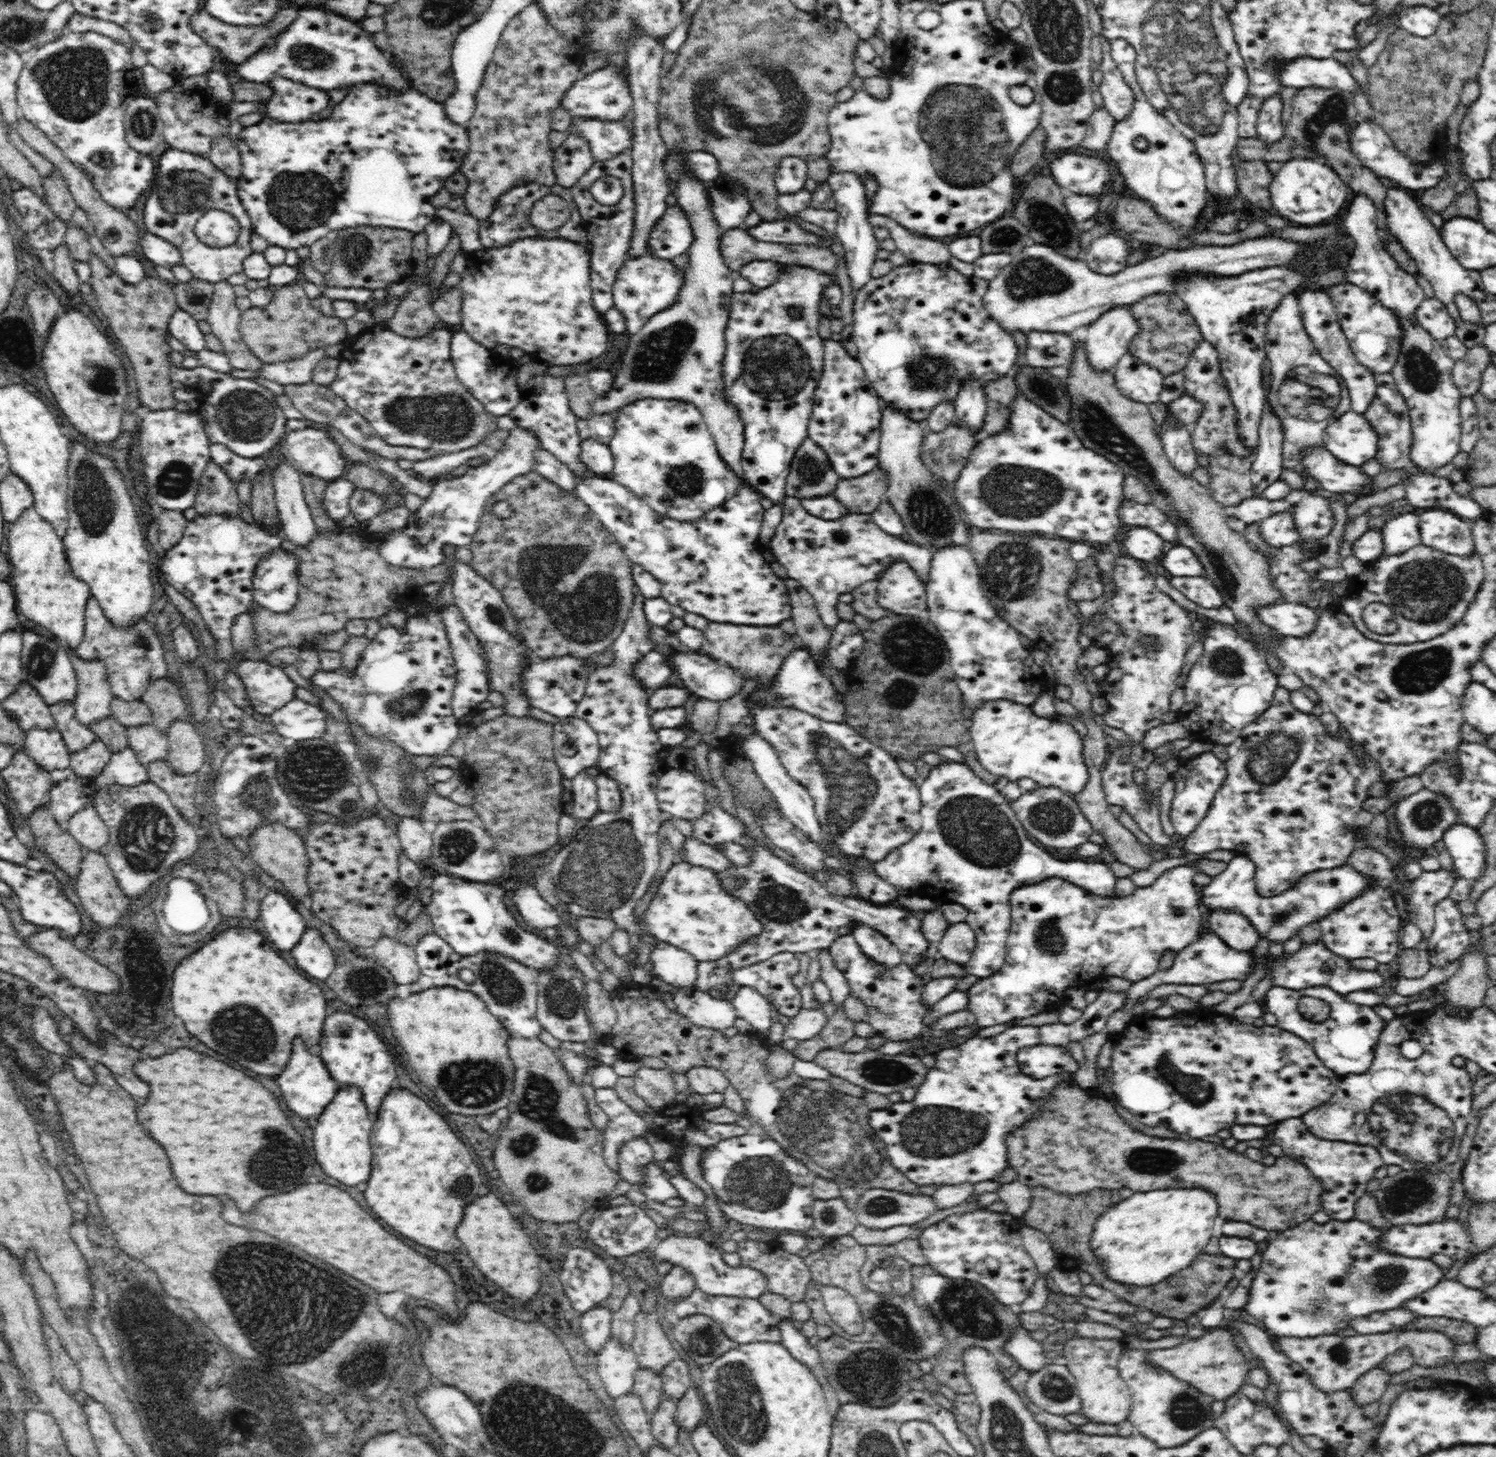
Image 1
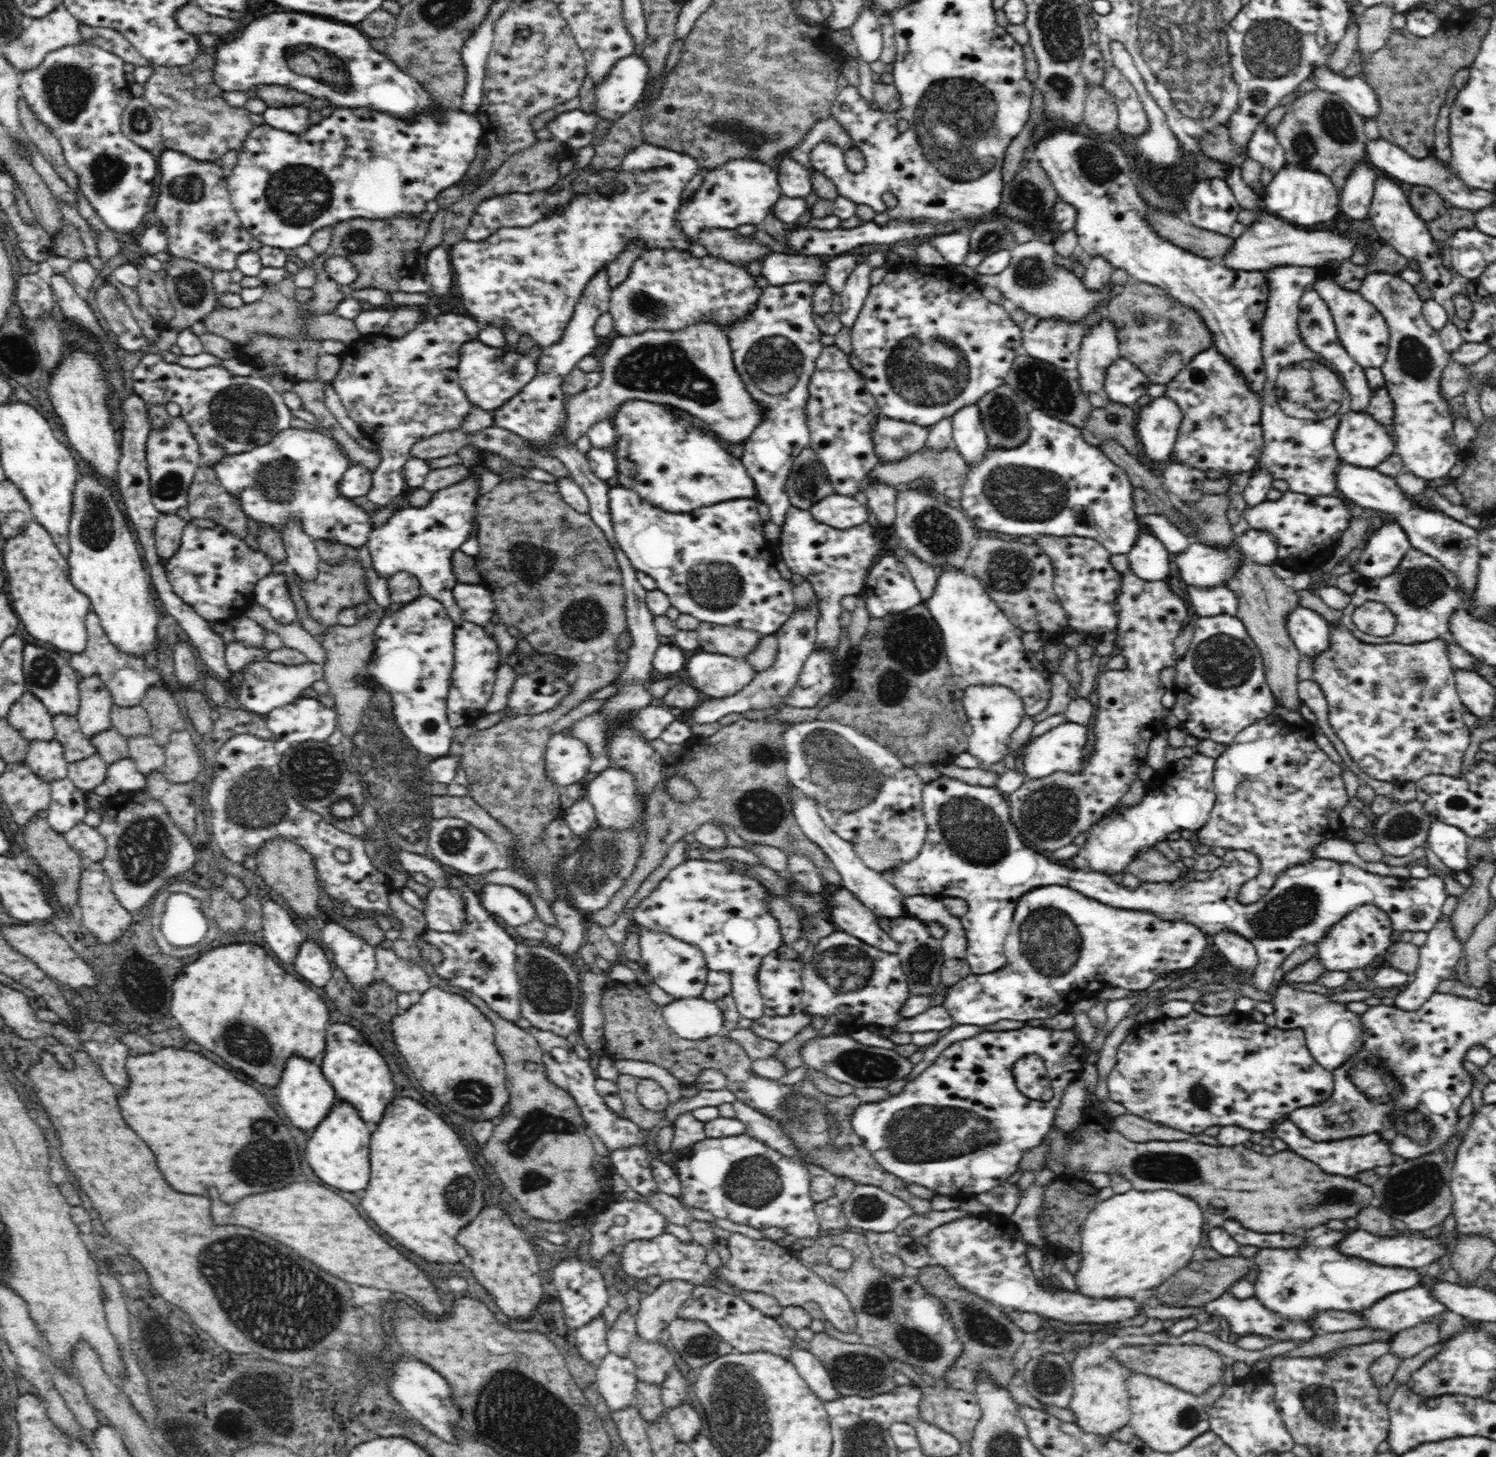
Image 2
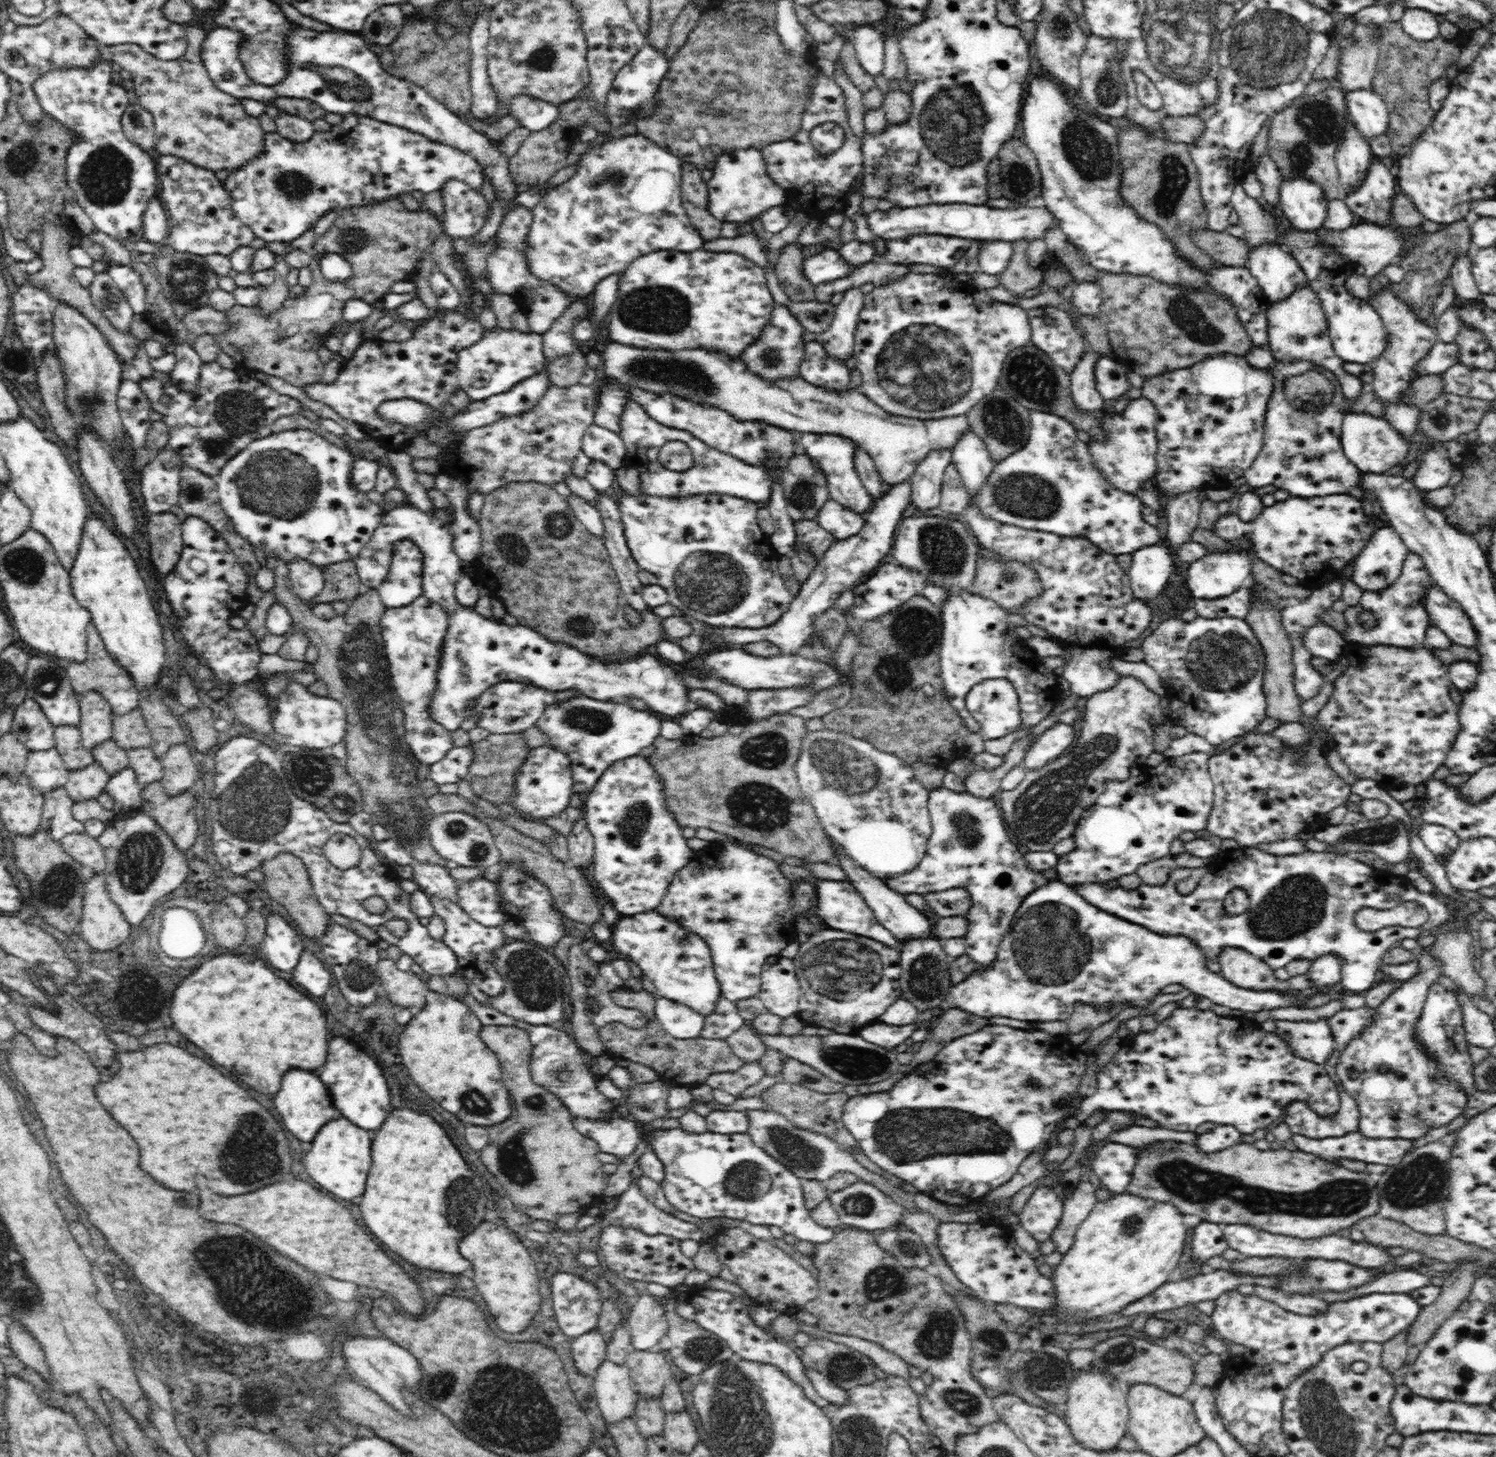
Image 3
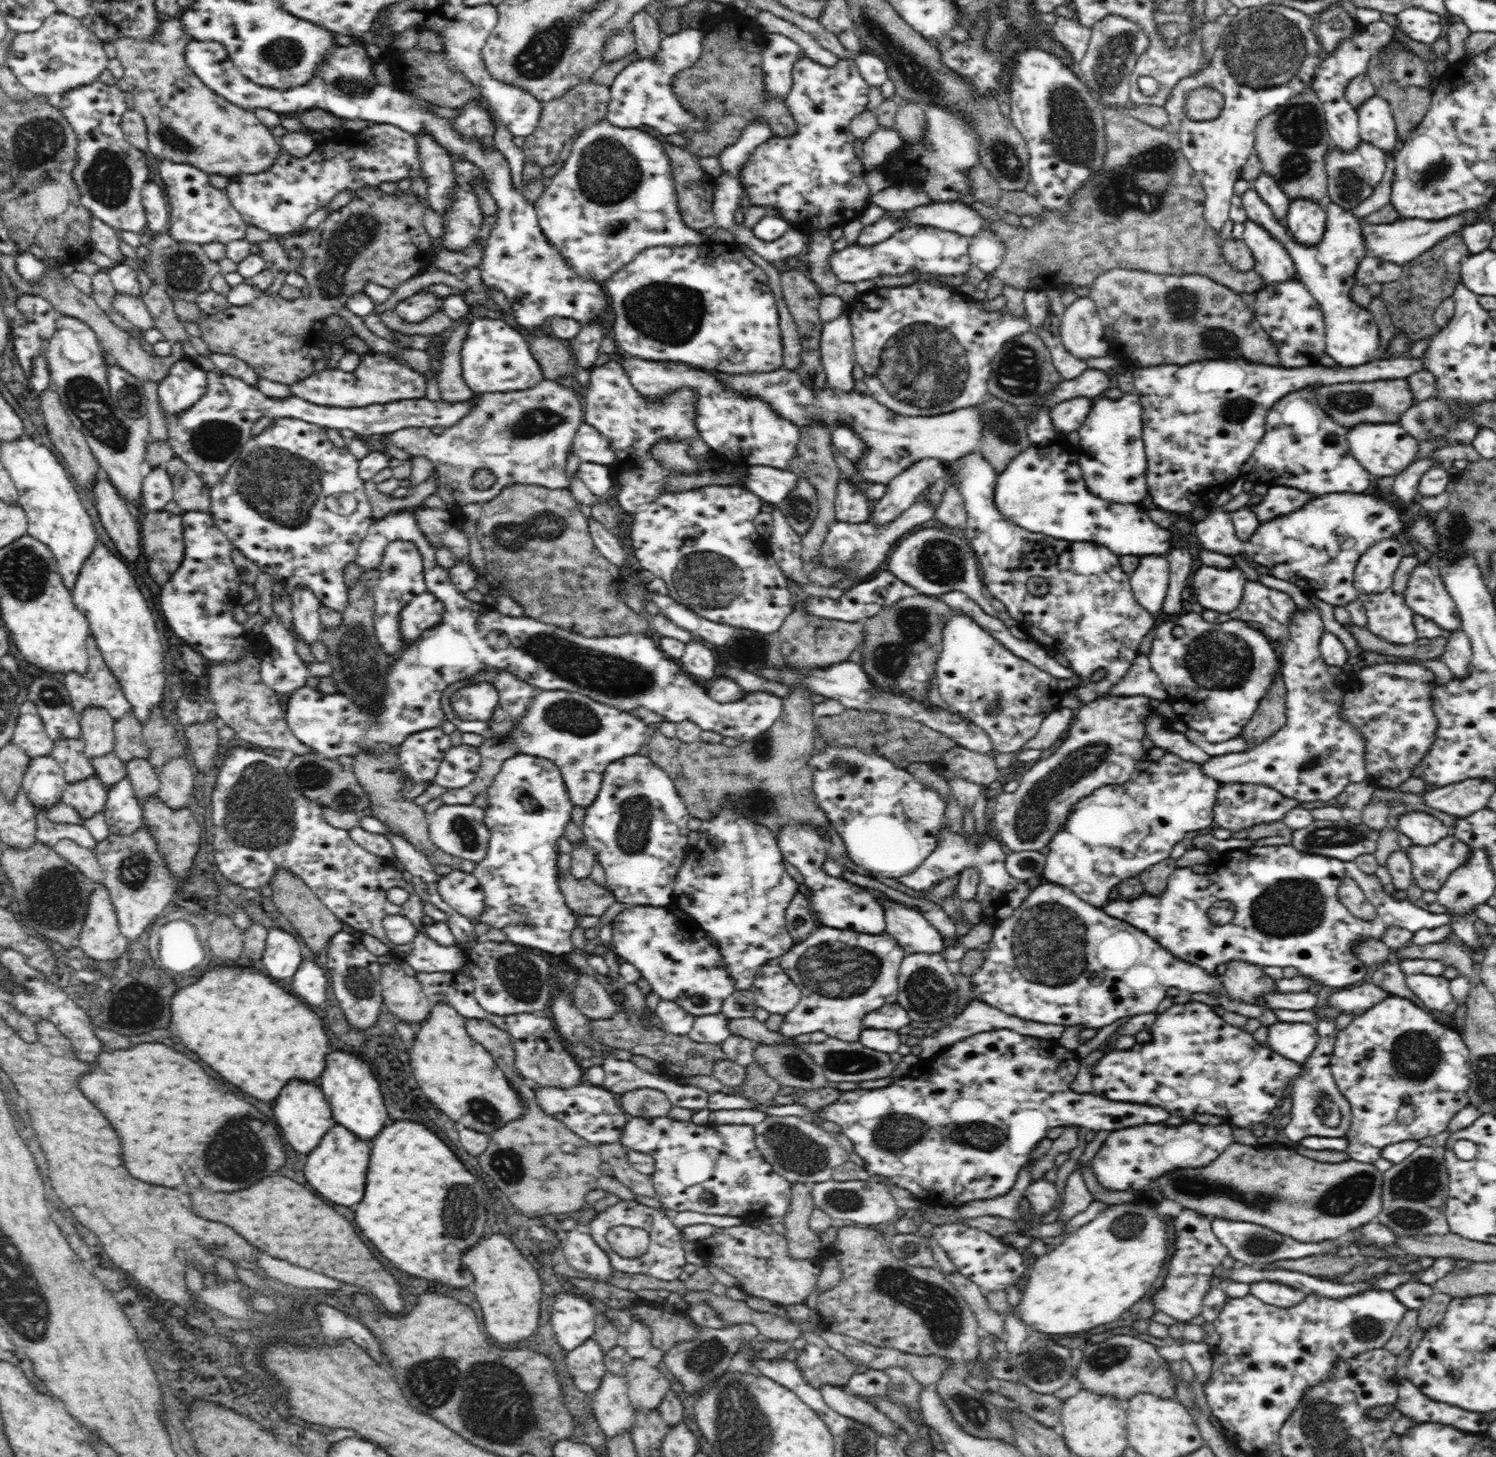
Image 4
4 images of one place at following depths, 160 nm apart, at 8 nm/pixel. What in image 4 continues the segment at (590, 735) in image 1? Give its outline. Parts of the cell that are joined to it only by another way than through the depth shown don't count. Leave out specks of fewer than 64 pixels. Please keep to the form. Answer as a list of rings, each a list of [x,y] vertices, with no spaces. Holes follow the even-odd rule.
[[[516,754],[504,760],[485,793],[488,807],[484,809],[484,822],[490,831],[490,838],[486,856],[475,862],[475,868],[471,872],[481,885],[485,907],[479,917],[471,921],[501,930],[506,935],[507,942],[512,944],[564,956],[574,949],[570,938],[573,930],[578,927],[575,914],[566,904],[558,884],[558,838],[563,836],[566,824],[571,821],[575,804],[570,801],[559,768],[551,760]]]

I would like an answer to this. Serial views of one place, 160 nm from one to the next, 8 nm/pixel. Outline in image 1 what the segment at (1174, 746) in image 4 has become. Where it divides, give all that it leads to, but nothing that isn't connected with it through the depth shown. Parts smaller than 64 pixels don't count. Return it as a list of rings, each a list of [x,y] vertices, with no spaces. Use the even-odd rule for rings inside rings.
[[[1279,687],[1274,694],[1272,703],[1257,720],[1248,724],[1236,740],[1231,741],[1227,745],[1228,759],[1225,761],[1226,778],[1222,782],[1222,788],[1216,792],[1210,810],[1198,824],[1196,830],[1193,830],[1184,842],[1184,848],[1190,854],[1206,854],[1212,850],[1232,850],[1236,855],[1247,855],[1255,864],[1255,881],[1256,890],[1260,896],[1276,896],[1278,893],[1289,889],[1301,876],[1307,875],[1309,872],[1336,868],[1344,865],[1347,858],[1352,854],[1354,849],[1358,849],[1360,845],[1356,838],[1357,827],[1355,825],[1356,815],[1362,810],[1361,806],[1364,800],[1370,798],[1369,791],[1376,782],[1384,782],[1389,784],[1390,780],[1383,780],[1383,774],[1377,766],[1377,762],[1370,760],[1364,749],[1356,744],[1353,740],[1350,743],[1342,741],[1339,734],[1333,738],[1327,733],[1326,727],[1322,724],[1320,717],[1314,714],[1298,712],[1291,704],[1290,692],[1286,688]]]

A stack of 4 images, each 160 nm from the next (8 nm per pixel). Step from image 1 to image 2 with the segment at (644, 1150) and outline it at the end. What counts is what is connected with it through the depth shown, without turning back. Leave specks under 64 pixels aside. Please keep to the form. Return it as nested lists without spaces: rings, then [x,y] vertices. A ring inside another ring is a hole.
[[[530,1027],[527,1031],[538,1041],[543,1050],[543,1071],[548,1080],[551,1080],[558,1088],[565,1090],[579,1106],[584,1124],[589,1132],[600,1136],[604,1145],[610,1152],[622,1150],[628,1146],[643,1146],[647,1144],[647,1137],[642,1134],[642,1129],[627,1117],[620,1117],[612,1109],[608,1109],[604,1097],[598,1093],[595,1087],[597,1076],[594,1070],[594,1062],[586,1061],[578,1057],[574,1051],[574,1043],[567,1037],[536,1027]]]

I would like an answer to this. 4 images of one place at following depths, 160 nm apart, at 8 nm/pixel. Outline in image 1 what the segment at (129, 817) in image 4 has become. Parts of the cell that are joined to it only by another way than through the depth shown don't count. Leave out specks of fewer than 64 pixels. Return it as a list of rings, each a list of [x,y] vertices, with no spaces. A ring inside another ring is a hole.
[[[128,746],[110,757],[102,772],[94,778],[94,786],[100,791],[110,784],[138,786],[148,780],[146,765],[138,762],[136,753]]]

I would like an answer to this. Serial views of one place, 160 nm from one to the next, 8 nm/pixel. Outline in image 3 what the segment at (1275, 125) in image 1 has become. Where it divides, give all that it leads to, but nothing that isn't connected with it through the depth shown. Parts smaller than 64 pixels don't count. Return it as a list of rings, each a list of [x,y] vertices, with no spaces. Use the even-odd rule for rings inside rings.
[[[1263,154],[1259,158],[1254,172],[1262,185],[1262,196],[1258,203],[1262,206],[1269,206],[1276,209],[1280,201],[1280,191],[1284,179],[1276,163],[1267,155]]]

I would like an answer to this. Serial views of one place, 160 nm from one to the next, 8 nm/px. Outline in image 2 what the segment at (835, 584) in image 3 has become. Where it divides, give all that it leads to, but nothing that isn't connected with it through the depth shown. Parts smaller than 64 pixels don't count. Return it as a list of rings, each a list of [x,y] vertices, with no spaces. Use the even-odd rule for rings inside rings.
[[[818,602],[809,607],[795,607],[789,619],[775,632],[777,636],[778,652],[776,663],[768,670],[760,672],[751,684],[748,684],[740,693],[728,698],[712,698],[698,704],[692,714],[692,724],[702,725],[719,721],[722,717],[732,713],[744,713],[748,710],[765,710],[780,707],[788,698],[788,692],[796,686],[802,666],[815,651],[814,643],[817,635]]]

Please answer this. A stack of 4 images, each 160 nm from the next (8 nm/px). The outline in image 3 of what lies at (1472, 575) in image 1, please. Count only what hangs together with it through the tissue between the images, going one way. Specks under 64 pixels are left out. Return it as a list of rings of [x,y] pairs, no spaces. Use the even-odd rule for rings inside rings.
[[[1409,553],[1403,562],[1402,572],[1394,584],[1380,590],[1380,592],[1363,591],[1360,602],[1356,606],[1348,607],[1343,615],[1348,623],[1348,632],[1342,633],[1346,642],[1360,643],[1364,646],[1392,645],[1404,649],[1418,648],[1424,644],[1426,629],[1432,626],[1425,606],[1421,604],[1425,590],[1434,585],[1426,570],[1422,557]],[[1362,612],[1374,615],[1376,624],[1371,629],[1364,629],[1358,623],[1358,616]]]

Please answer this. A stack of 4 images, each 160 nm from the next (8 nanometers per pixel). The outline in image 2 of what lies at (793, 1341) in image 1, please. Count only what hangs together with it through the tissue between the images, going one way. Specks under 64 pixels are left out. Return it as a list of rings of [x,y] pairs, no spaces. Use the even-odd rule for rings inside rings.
[[[792,1346],[790,1360],[794,1363],[799,1375],[822,1401],[831,1401],[838,1398],[839,1392],[833,1385],[823,1362],[817,1356],[814,1356],[807,1349]]]

